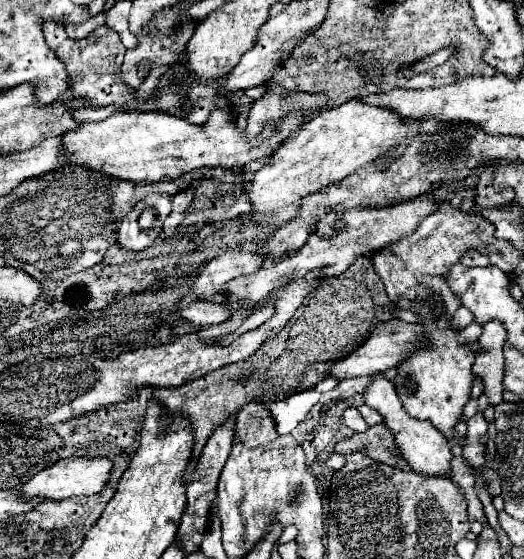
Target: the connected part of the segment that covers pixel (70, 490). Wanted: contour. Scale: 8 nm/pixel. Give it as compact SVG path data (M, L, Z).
M65 458L59 460L57 464L53 464L51 468L39 472L37 476L33 476L29 482L25 482L19 492L25 500L35 498L35 496L45 496L51 500L63 500L63 498L73 498L73 496L91 496L91 494L99 494L105 484L109 482L109 460L105 458Z

